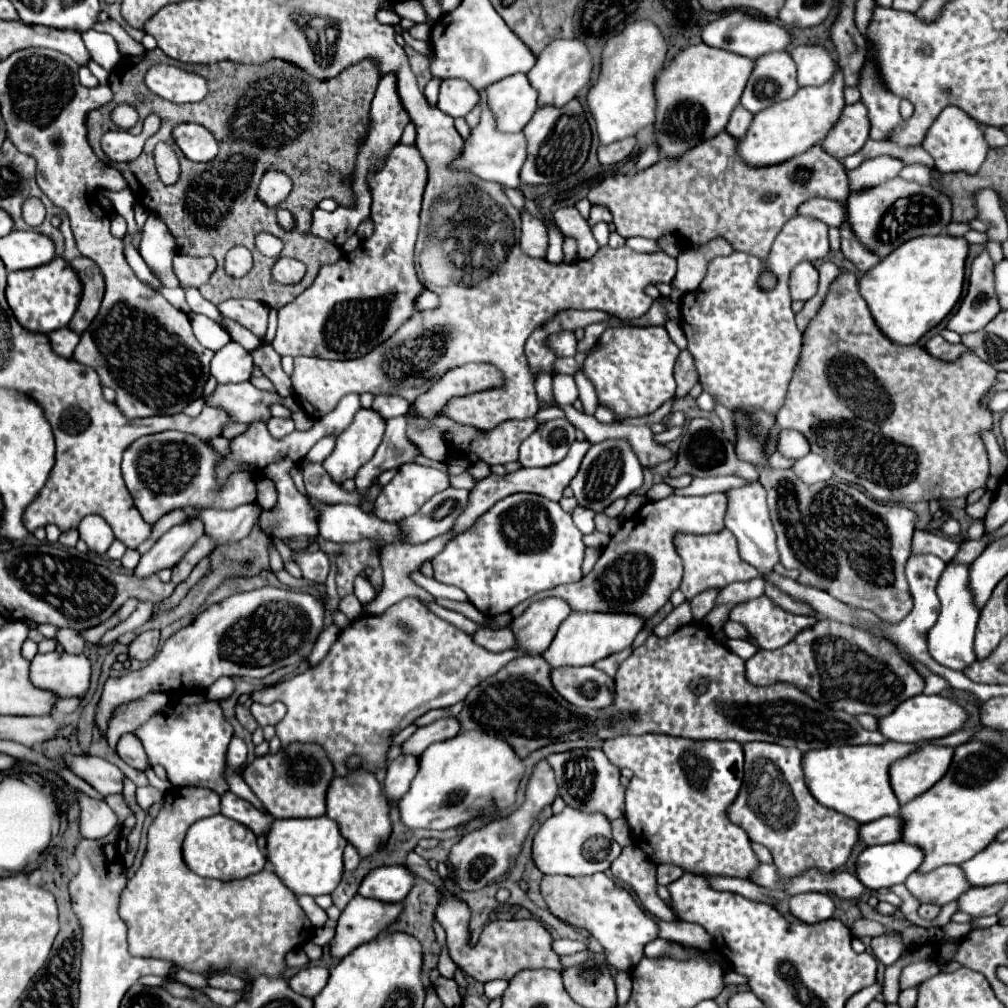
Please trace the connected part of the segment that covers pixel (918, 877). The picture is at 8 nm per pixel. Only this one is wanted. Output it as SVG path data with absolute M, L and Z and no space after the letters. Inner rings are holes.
M941 866L929 874L913 872L905 886L921 904L943 906L957 900L969 888L969 882L959 866Z

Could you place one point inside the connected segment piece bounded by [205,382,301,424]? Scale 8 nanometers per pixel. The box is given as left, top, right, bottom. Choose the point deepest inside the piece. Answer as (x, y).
(244, 402)

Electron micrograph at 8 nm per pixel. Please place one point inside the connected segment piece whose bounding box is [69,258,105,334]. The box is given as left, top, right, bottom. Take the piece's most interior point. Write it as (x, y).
(93, 286)

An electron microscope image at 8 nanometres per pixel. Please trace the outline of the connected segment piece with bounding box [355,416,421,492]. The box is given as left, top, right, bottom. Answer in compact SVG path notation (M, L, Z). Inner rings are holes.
M397 416L387 420L383 442L379 444L375 456L363 464L355 476L357 490L365 492L373 484L373 478L377 478L381 472L413 462L417 456L421 456L421 450L407 438L407 418Z

